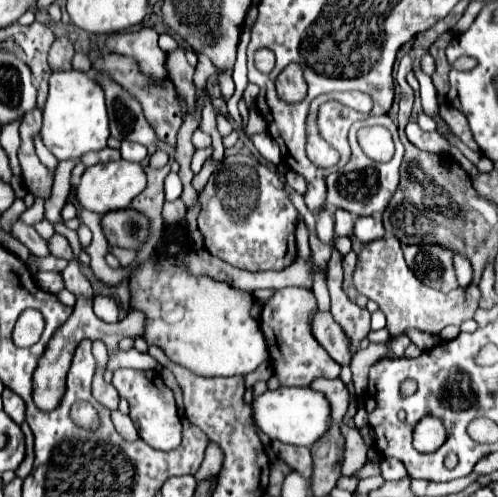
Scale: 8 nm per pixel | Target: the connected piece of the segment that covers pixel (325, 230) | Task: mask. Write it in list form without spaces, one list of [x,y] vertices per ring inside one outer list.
[[[328,209],[320,211],[320,215],[316,217],[316,229],[318,229],[318,237],[322,241],[332,241],[332,235],[334,235],[334,219],[328,213]]]

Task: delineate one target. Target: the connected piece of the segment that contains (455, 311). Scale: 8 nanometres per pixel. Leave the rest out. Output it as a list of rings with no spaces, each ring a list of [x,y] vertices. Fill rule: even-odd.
[[[392,235],[372,241],[370,245],[364,245],[362,253],[358,255],[354,285],[362,295],[378,303],[380,311],[388,319],[386,329],[390,331],[392,337],[402,335],[404,329],[408,327],[418,327],[420,331],[426,331],[426,333],[438,333],[448,325],[460,327],[466,319],[474,317],[480,297],[482,297],[478,285],[474,283],[468,287],[458,287],[456,291],[450,291],[450,293],[434,291],[422,285],[414,277],[414,273],[406,267],[403,251],[400,249],[400,241]]]

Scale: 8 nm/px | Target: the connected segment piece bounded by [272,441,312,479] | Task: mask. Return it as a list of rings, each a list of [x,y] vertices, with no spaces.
[[[272,441],[272,449],[294,471],[298,471],[306,479],[310,479],[310,475],[312,475],[312,455],[310,455],[308,447],[294,447],[294,445],[284,445],[280,441]]]

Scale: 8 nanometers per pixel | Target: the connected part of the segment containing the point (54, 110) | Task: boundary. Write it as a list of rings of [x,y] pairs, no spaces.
[[[54,71],[50,75],[50,91],[46,105],[42,109],[42,141],[58,161],[76,161],[88,151],[98,151],[106,147],[110,137],[108,133],[108,115],[104,105],[102,87],[94,83],[88,73],[82,71]]]

